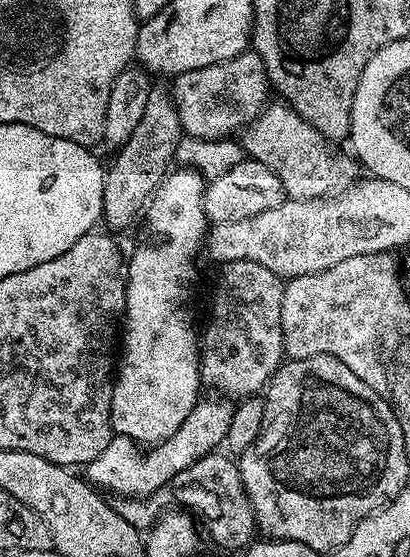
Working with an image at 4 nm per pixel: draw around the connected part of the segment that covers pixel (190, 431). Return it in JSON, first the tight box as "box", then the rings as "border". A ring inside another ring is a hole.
{"box":[84,396,234,499],"border":[[[217,396],[209,397],[213,398],[207,399],[206,402],[205,399],[197,401],[191,416],[187,416],[187,420],[179,424],[177,431],[167,440],[148,447],[144,451],[145,455],[137,454],[138,443],[132,442],[122,434],[113,434],[107,448],[103,448],[103,452],[99,452],[99,456],[95,456],[95,460],[91,460],[88,466],[84,467],[84,477],[97,490],[110,490],[113,494],[121,494],[117,496],[122,499],[148,498],[150,494],[169,483],[176,474],[183,472],[203,456],[214,453],[224,443],[227,427],[231,424],[234,403]]]}

